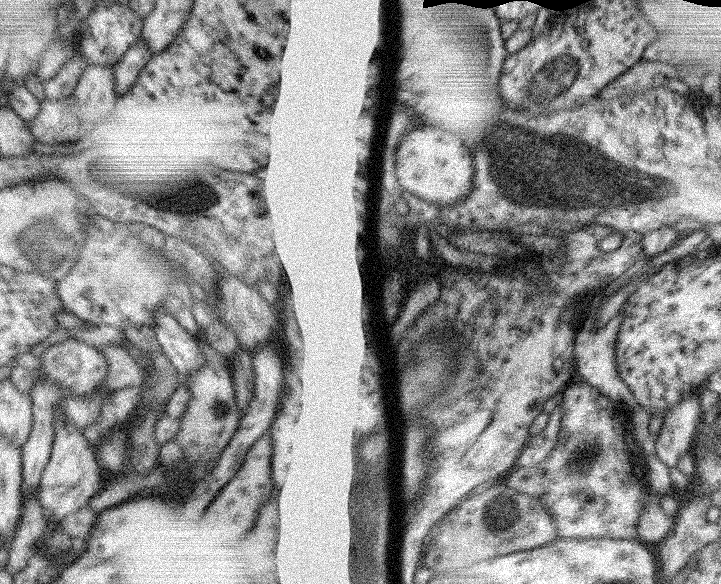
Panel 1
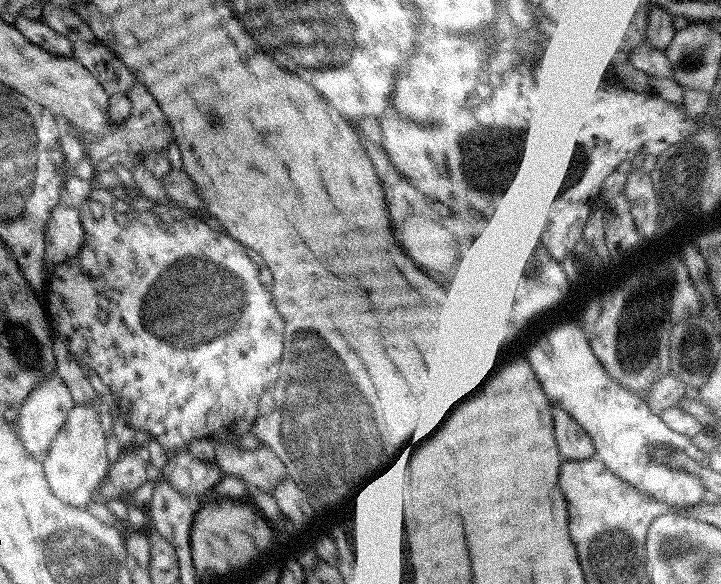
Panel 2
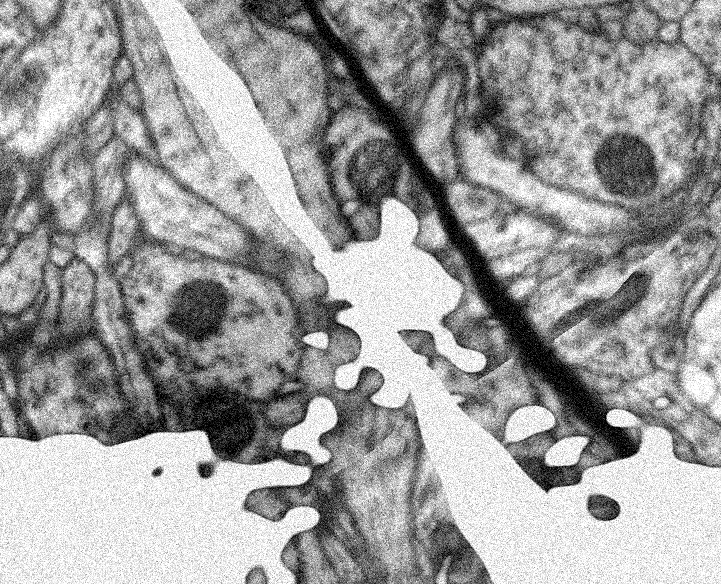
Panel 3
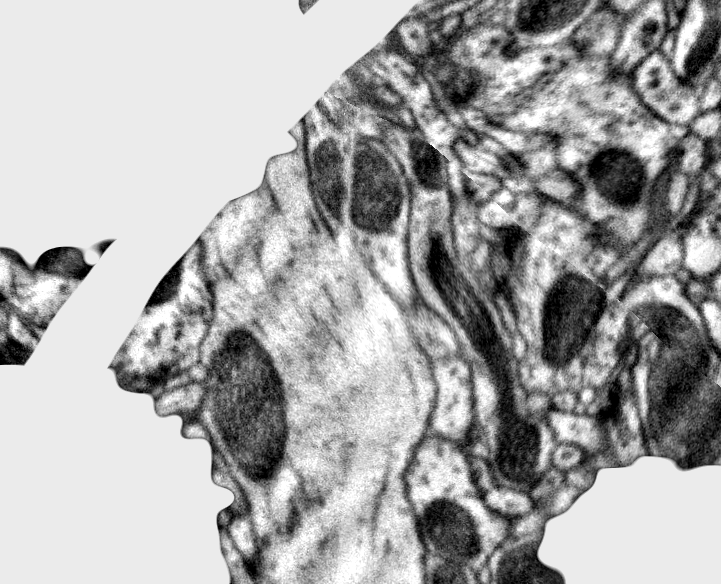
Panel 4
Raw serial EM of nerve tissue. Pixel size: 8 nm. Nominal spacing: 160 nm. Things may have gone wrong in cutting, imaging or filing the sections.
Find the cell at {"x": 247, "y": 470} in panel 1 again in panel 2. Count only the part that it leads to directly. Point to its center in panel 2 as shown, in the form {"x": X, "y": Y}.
{"x": 576, "y": 444}

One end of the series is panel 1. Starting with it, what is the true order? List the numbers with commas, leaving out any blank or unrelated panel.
1, 2, 4, 3

